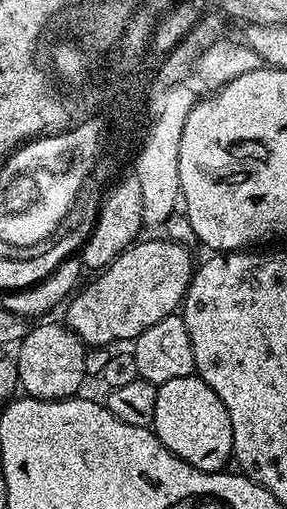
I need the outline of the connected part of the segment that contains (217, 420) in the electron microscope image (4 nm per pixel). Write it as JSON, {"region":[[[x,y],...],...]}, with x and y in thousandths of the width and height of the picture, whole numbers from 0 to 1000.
{"region":[[[662,739],[582,747],[547,760],[540,825],[526,843],[610,896],[725,931],[780,925],[812,900],[805,817],[791,817],[777,786],[763,786],[704,743]]]}

